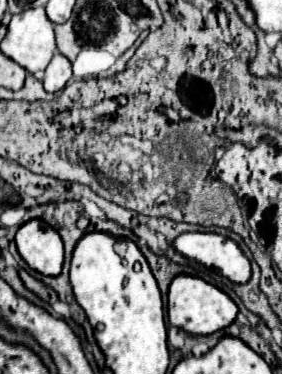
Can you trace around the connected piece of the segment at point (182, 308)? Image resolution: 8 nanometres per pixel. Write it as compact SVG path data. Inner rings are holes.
M178 275L168 293L168 323L172 327L180 327L190 335L212 335L216 331L222 331L234 323L238 315L236 303L222 293L218 287L188 275Z

